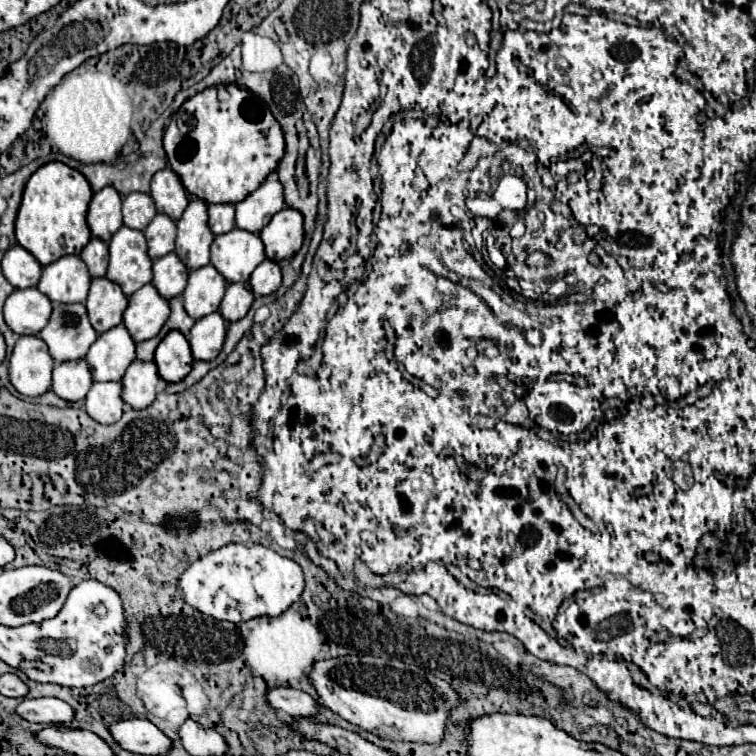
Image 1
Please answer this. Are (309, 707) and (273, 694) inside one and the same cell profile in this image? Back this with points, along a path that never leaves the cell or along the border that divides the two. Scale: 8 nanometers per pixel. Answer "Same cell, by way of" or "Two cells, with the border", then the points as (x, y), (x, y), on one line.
Same cell, by way of (289, 706)

